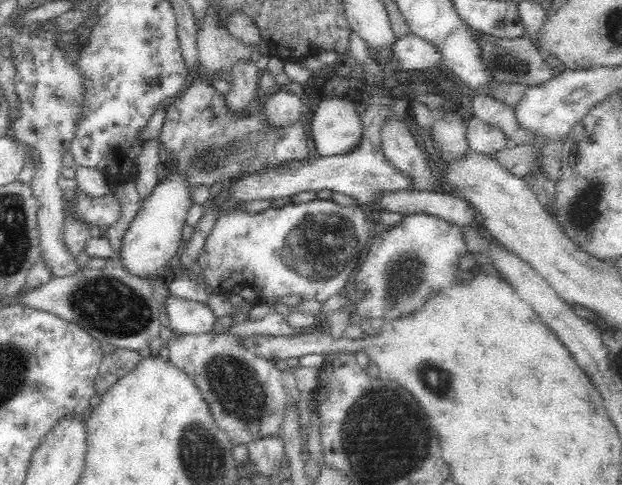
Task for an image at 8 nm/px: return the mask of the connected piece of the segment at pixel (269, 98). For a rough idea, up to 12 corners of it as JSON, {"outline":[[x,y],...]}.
{"outline":[[294,88],[272,91],[264,103],[266,122],[291,126],[302,113]]}

